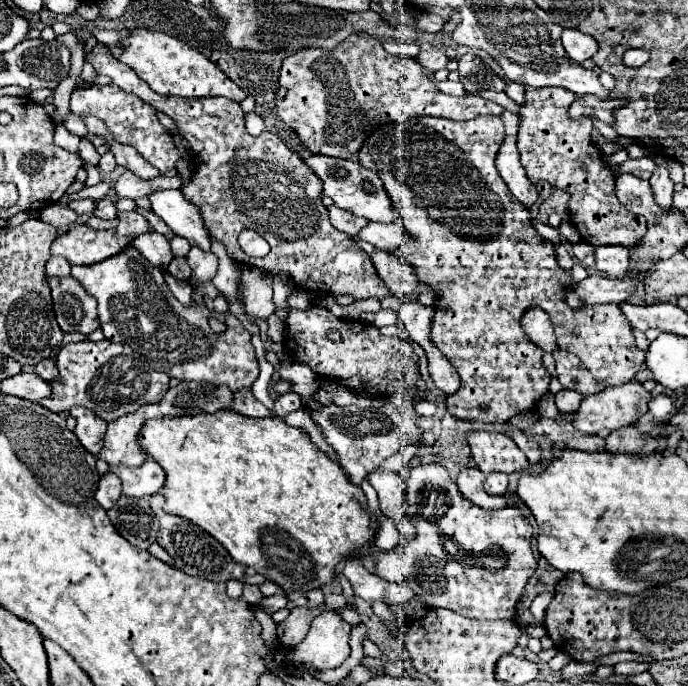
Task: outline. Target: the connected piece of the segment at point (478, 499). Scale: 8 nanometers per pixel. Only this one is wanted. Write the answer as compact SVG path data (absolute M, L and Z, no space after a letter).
M466 466L460 470L458 478L456 478L456 484L460 488L460 492L470 500L474 502L476 506L484 508L484 510L498 510L498 508L504 508L506 506L506 498L502 496L490 496L484 492L484 480L486 476L474 468L474 466Z

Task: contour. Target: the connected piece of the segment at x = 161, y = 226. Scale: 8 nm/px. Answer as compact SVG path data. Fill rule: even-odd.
M138 207L137 212L139 214L142 214L142 216L144 216L148 220L150 226L154 228L154 230L156 230L158 234L166 236L168 240L172 240L172 238L176 236L176 234L174 234L174 232L172 232L172 230L170 230L170 228L168 228L168 226L164 224L164 222L162 222L162 218L160 218L160 216L156 216L154 212L147 212L141 207Z

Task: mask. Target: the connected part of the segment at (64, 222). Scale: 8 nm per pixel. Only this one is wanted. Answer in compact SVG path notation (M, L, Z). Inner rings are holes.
M50 204L46 208L40 210L40 220L46 222L46 224L52 224L54 228L64 228L64 226L70 226L74 224L78 218L76 212L60 206L60 204Z

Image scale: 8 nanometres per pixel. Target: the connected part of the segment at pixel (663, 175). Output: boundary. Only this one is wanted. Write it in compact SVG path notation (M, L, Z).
M656 168L654 174L650 176L650 186L654 192L654 202L662 208L662 210L670 210L672 208L672 180L668 176L668 168Z

